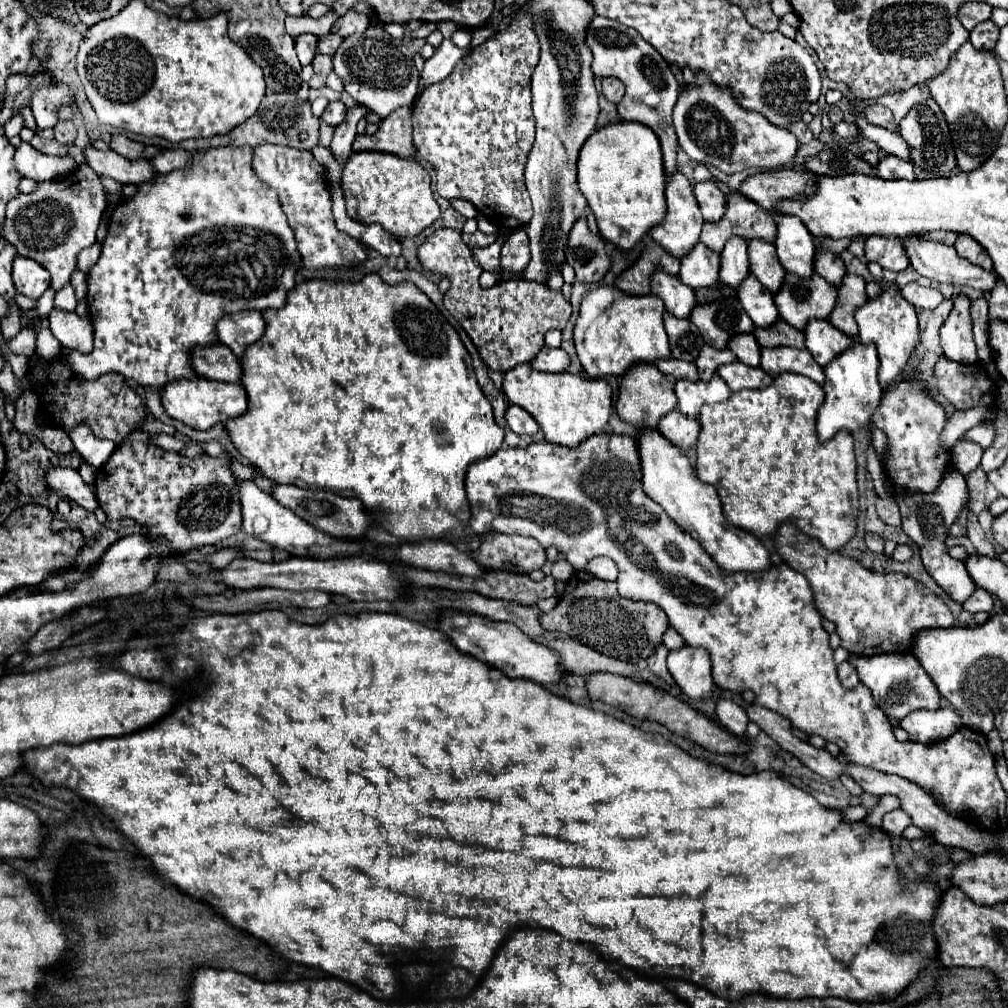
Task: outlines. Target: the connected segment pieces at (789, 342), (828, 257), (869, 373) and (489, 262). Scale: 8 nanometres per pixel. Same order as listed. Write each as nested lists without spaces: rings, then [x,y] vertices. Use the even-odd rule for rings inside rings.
[[[784,319],[776,321],[770,329],[756,329],[754,337],[758,339],[760,347],[774,349],[774,347],[794,347],[794,349],[804,349],[804,333],[790,327]]]
[[[818,249],[818,253],[816,253],[814,269],[816,269],[816,273],[818,273],[822,279],[826,279],[826,281],[828,281],[830,285],[834,285],[834,287],[842,285],[842,279],[844,279],[844,275],[846,275],[846,267],[844,267],[842,259],[836,257],[836,255],[832,255],[832,253],[828,253],[828,251],[820,251],[820,249]]]
[[[854,339],[854,345],[842,353],[842,357],[836,357],[826,369],[826,383],[824,383],[824,393],[826,399],[822,407],[818,409],[818,439],[830,441],[838,431],[848,431],[854,433],[862,427],[866,427],[878,409],[882,401],[884,389],[878,383],[878,353],[874,345],[862,345],[860,341]]]
[[[498,235],[492,245],[488,245],[488,247],[472,247],[470,251],[472,251],[474,261],[478,261],[478,265],[480,265],[484,271],[500,271],[500,273],[502,273],[502,279],[510,279],[510,277],[514,277],[514,275],[506,273],[506,271],[500,267],[500,251],[504,243],[504,237]]]

